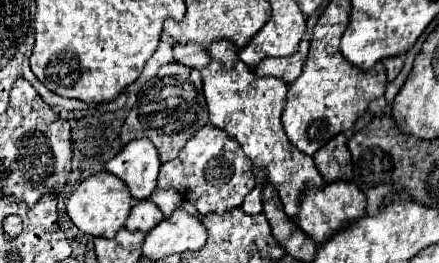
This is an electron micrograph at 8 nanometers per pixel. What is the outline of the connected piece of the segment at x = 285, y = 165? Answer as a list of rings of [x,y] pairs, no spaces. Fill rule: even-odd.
[[[226,39],[212,43],[208,47],[208,55],[212,61],[202,69],[202,81],[204,97],[210,109],[210,123],[224,129],[242,145],[246,157],[254,165],[258,185],[272,183],[280,193],[286,215],[290,219],[296,219],[304,187],[320,187],[324,185],[324,179],[318,173],[312,157],[298,151],[284,133],[280,117],[286,103],[288,85],[272,75],[256,77],[252,67],[244,67],[244,63],[240,61],[238,47]]]

